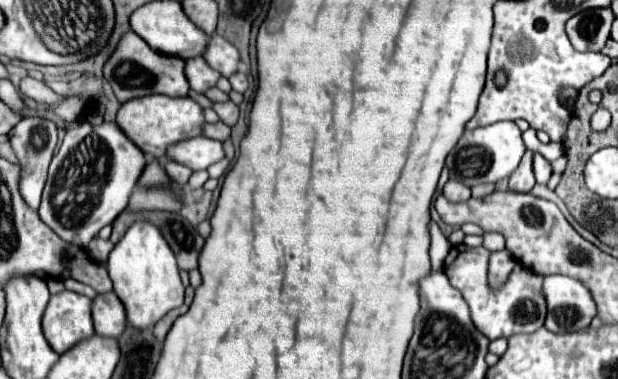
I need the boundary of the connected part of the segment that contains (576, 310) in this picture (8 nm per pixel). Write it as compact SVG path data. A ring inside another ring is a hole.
M565 275L545 277L545 299L547 299L547 321L545 327L553 333L569 333L589 327L597 315L597 305L589 289Z

